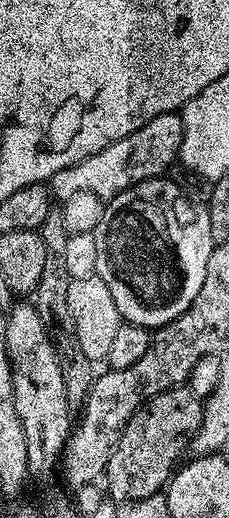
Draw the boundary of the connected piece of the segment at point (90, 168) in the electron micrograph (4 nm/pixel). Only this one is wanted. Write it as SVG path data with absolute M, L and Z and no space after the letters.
M177 112L159 114L159 118L151 118L135 134L127 134L127 138L119 138L119 142L111 142L111 146L103 146L99 154L91 154L77 164L67 166L53 175L51 192L58 201L64 202L71 194L79 194L79 190L87 190L100 200L114 200L119 193L133 184L144 180L161 178L174 167L181 154L183 126Z

